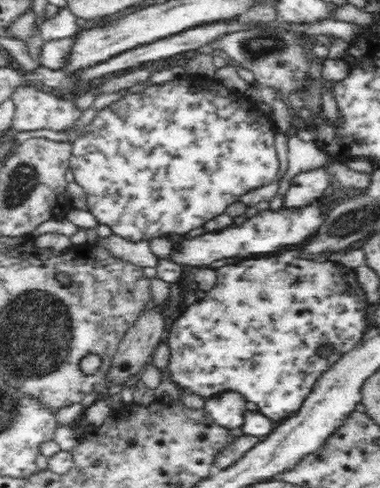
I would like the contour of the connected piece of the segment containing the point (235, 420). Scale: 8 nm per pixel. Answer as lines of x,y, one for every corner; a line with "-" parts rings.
228,392
220,398
212,398
205,401
205,412
215,422
216,426
226,430
240,430
246,424
248,404
238,394

